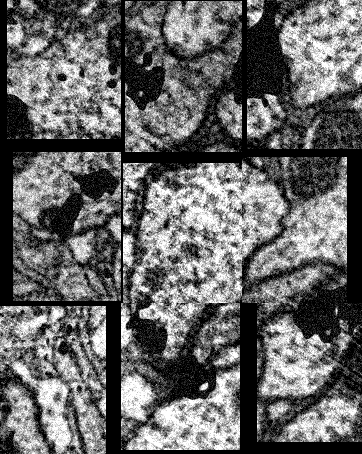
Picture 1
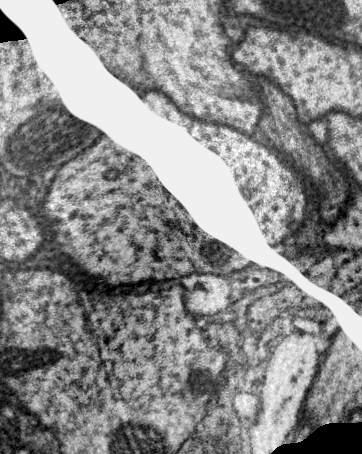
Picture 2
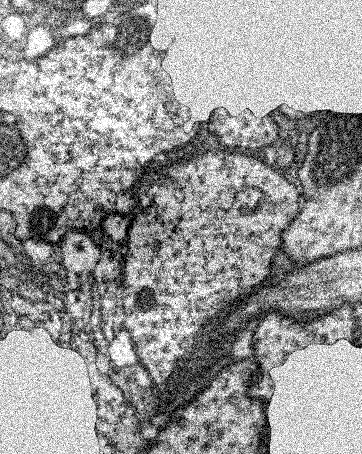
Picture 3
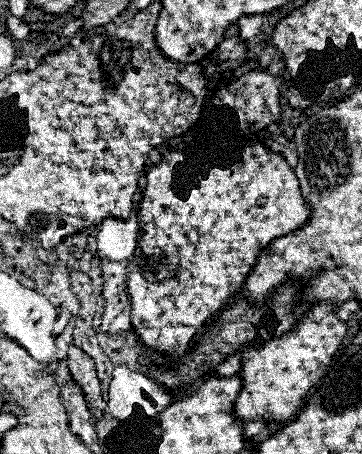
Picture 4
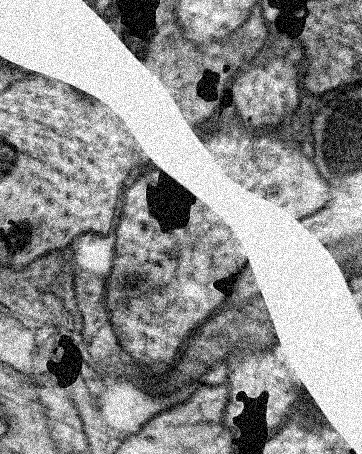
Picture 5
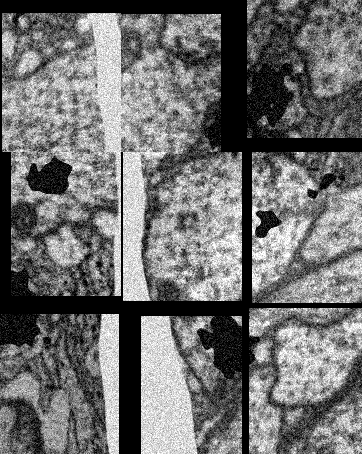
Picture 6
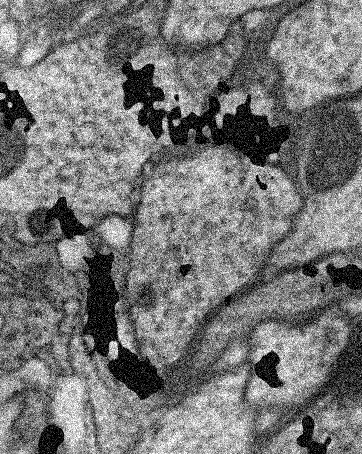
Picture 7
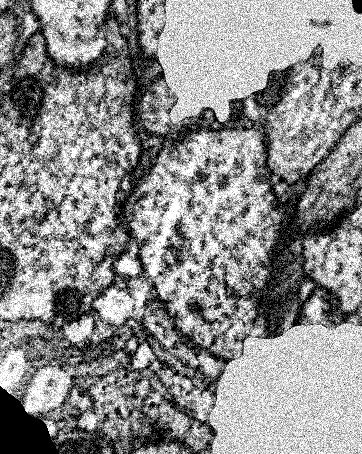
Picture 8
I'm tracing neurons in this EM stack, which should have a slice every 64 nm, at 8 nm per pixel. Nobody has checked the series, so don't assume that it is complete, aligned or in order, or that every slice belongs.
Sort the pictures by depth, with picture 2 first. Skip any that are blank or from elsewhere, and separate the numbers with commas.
2, 4, 5, 1, 7, 6, 3, 8

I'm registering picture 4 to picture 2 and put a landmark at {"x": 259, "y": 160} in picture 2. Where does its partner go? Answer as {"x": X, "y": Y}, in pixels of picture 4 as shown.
{"x": 209, "y": 295}

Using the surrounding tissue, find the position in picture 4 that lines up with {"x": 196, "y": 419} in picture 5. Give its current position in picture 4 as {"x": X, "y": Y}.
{"x": 207, "y": 410}

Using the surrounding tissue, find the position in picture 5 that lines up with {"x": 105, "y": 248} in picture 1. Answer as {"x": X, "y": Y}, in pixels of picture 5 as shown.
{"x": 65, "y": 272}

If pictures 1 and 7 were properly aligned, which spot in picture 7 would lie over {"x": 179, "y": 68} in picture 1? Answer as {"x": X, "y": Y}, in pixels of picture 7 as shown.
{"x": 176, "y": 68}

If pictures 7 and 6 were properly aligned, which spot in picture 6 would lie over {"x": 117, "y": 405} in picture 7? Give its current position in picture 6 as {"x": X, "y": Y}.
{"x": 91, "y": 419}

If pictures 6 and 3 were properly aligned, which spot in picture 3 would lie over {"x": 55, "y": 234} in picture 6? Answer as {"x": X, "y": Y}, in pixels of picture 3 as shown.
{"x": 69, "y": 239}

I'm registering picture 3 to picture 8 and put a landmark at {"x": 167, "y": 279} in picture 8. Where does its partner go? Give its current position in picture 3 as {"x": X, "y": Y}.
{"x": 139, "y": 261}

